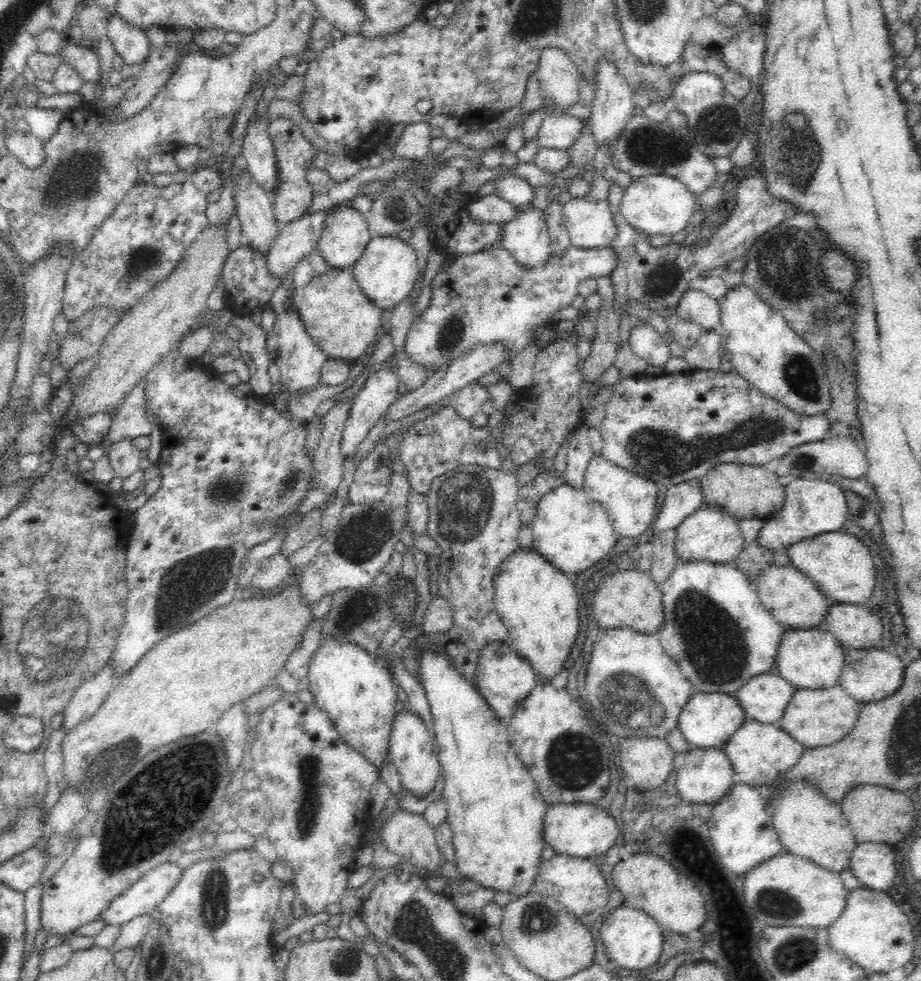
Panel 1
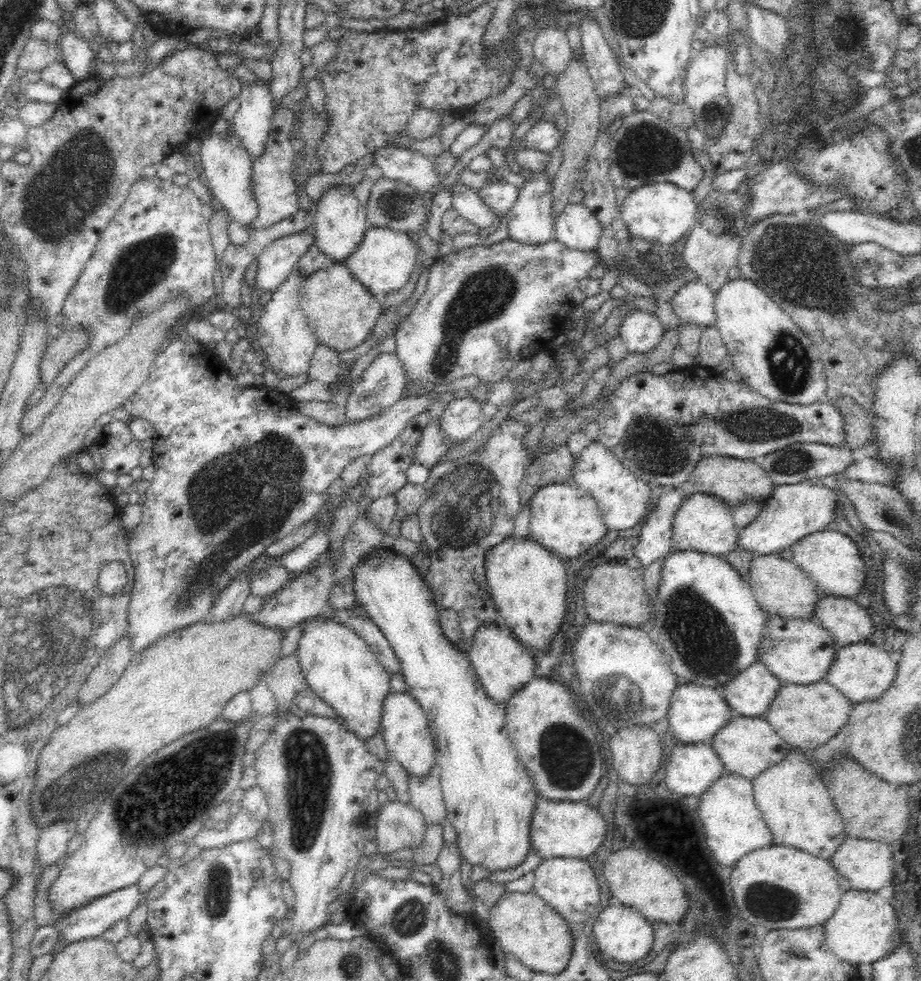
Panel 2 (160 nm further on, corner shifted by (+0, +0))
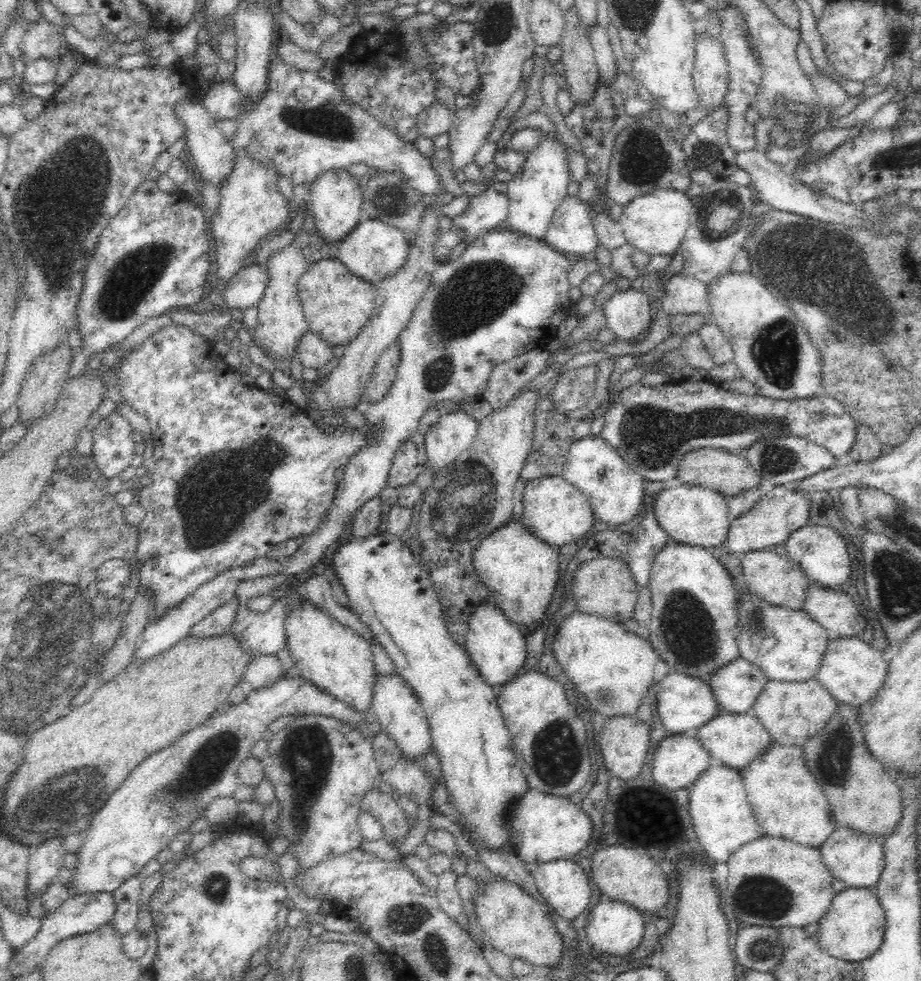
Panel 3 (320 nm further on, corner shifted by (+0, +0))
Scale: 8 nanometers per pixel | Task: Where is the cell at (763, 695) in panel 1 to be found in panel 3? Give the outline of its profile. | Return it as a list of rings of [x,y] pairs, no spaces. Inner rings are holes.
[[[739,657],[716,670],[707,682],[721,710],[742,714],[750,711],[768,680],[762,669]]]

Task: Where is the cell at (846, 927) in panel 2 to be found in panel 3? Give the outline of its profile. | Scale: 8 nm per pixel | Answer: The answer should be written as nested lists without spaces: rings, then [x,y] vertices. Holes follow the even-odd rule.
[[[846,887],[832,898],[828,912],[817,923],[820,946],[834,958],[845,961],[863,961],[872,956],[883,940],[886,918],[877,895],[869,889]]]

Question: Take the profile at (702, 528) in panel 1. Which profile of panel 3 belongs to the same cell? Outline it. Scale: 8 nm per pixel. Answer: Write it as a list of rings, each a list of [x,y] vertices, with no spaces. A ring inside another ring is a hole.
[[[684,483],[671,488],[664,487],[654,498],[654,502],[650,504],[650,508],[658,525],[668,533],[670,540],[684,544],[703,546],[704,548],[712,548],[712,546],[718,546],[720,542],[724,542],[724,538],[728,536],[730,527],[728,505],[725,497],[716,490]]]

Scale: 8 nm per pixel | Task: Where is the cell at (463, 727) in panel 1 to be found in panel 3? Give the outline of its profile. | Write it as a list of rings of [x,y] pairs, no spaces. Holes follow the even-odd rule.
[[[388,530],[342,542],[330,564],[340,585],[344,587],[348,608],[372,631],[373,638],[382,644],[392,659],[396,673],[412,687],[419,698],[428,716],[431,743],[440,759],[442,780],[453,803],[459,808],[461,824],[469,828],[473,838],[485,848],[511,849],[508,808],[529,786],[498,708],[497,689],[485,682],[478,667],[468,657],[465,647],[450,636],[430,575],[414,560],[404,540]]]

